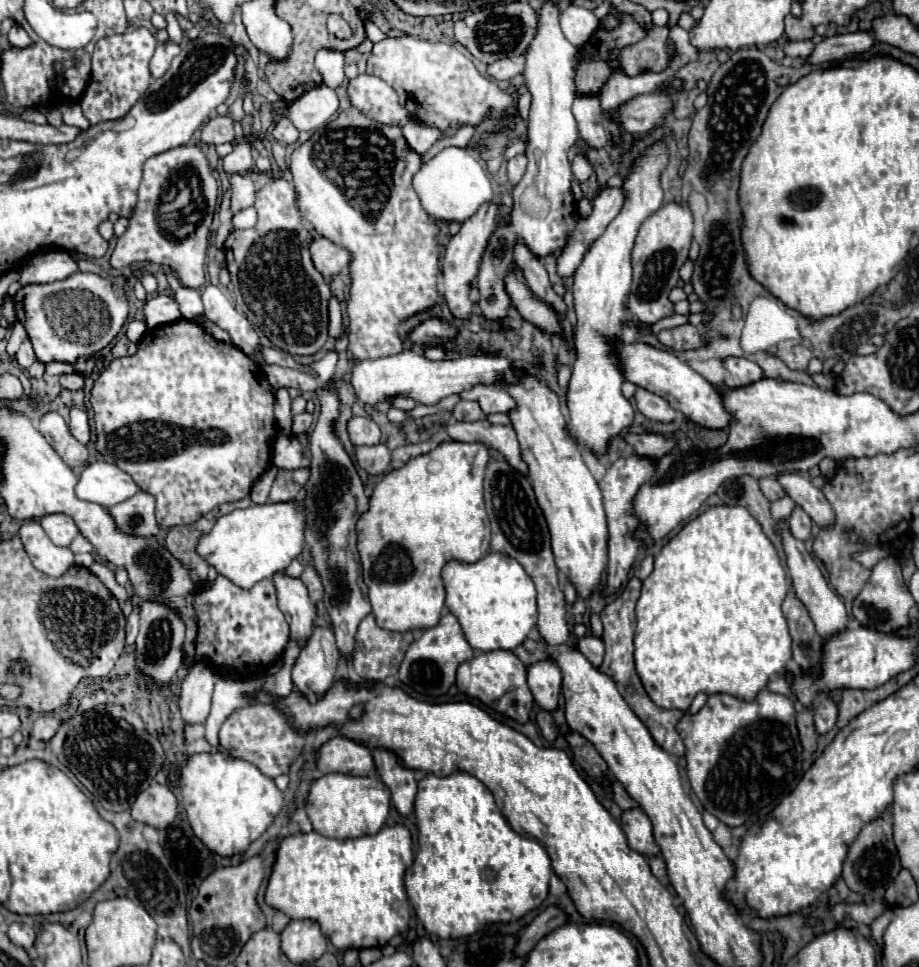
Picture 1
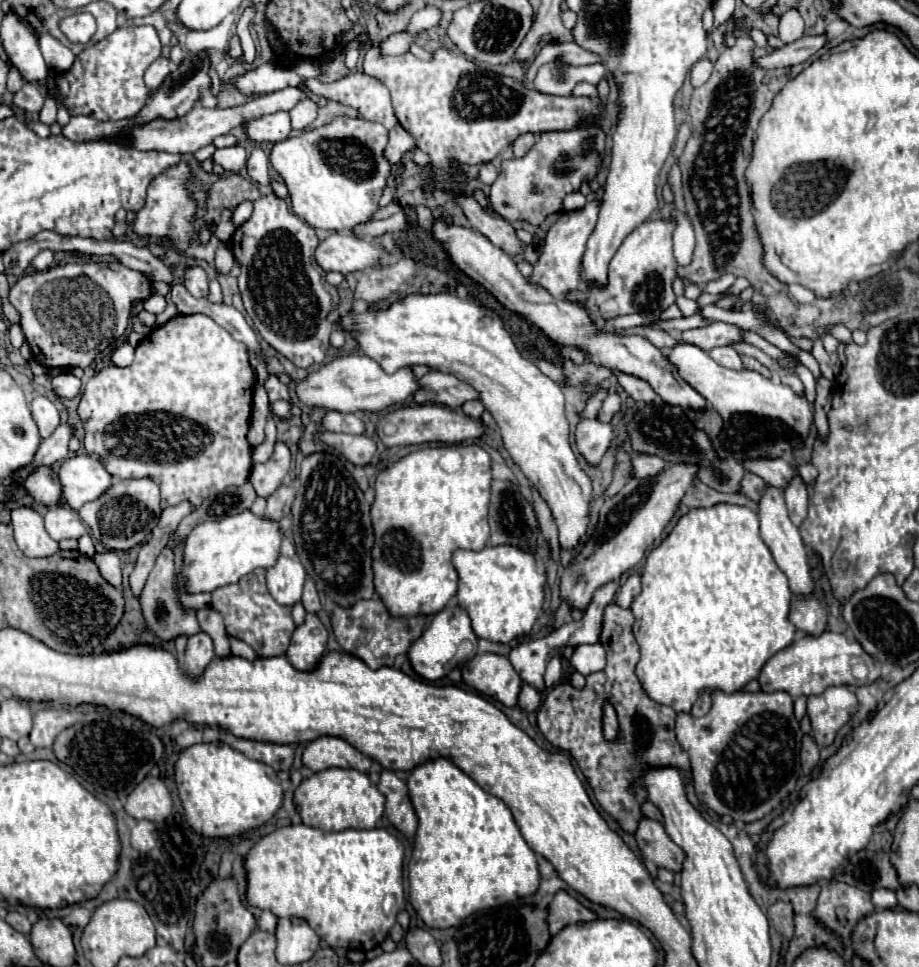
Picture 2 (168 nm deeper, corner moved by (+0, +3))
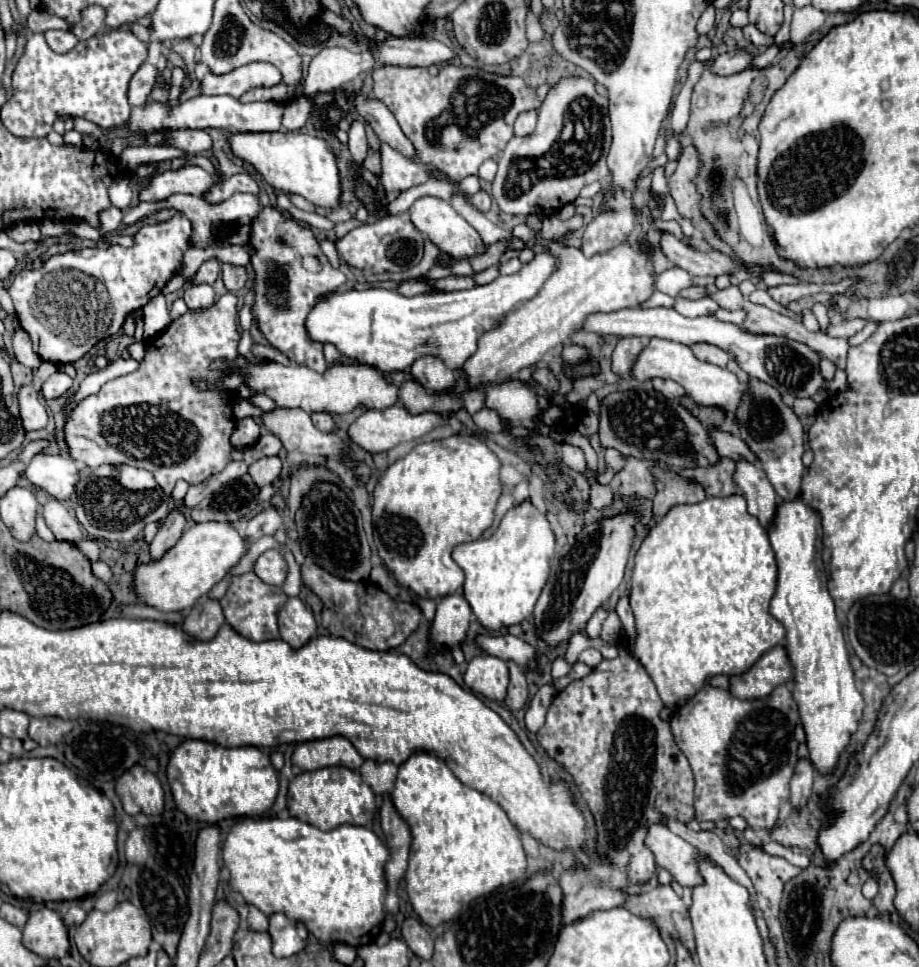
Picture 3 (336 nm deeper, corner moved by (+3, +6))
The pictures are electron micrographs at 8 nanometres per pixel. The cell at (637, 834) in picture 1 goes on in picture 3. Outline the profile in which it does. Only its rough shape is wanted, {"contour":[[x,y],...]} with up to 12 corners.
{"contour":[[649,825],[645,845],[679,885],[703,883],[697,849],[665,825]]}

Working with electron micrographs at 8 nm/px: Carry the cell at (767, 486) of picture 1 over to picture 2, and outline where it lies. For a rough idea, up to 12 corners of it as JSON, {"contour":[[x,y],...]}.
{"contour":[[752,472],[744,474],[740,494],[758,502],[766,482]]}

